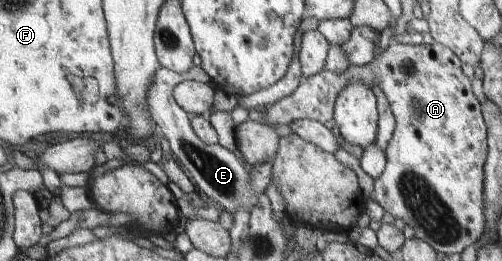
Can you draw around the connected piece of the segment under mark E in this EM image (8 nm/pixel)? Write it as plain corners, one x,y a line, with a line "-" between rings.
162,65
158,72
155,72
154,83
148,91
150,114
157,123
161,134
168,141
177,161
185,169
185,173
209,199
219,206
219,209
233,213
233,215
237,215
241,210
251,213
261,197
261,194
254,194
250,189
251,172
247,171
247,167
241,163
241,159
224,145
205,143
193,127
192,115
179,105
174,96
175,88
187,80
210,83
211,77
201,65
193,65
193,69
187,73
177,73

